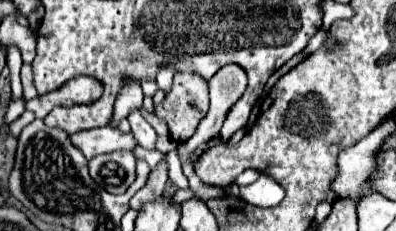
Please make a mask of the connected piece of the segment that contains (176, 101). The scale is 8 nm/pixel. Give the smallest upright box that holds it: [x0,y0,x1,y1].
[154,74,208,142]

